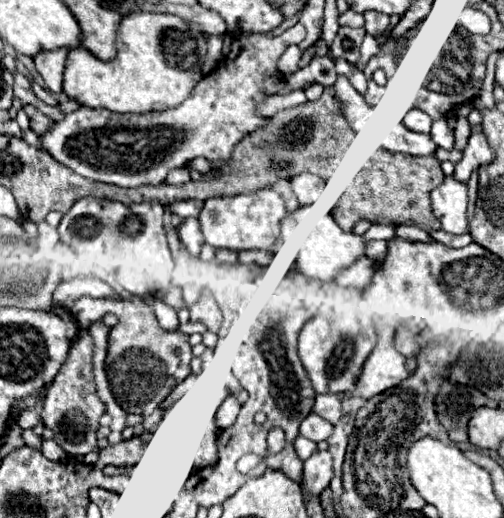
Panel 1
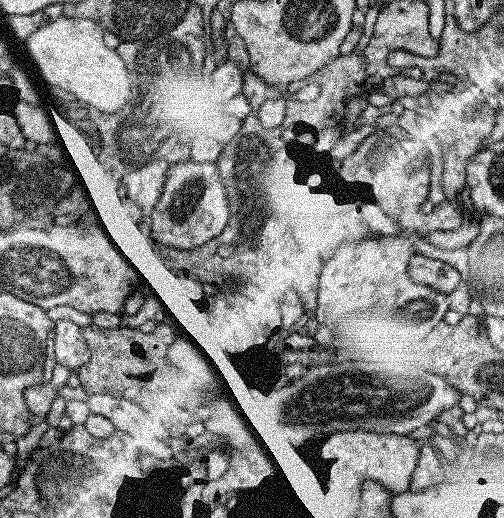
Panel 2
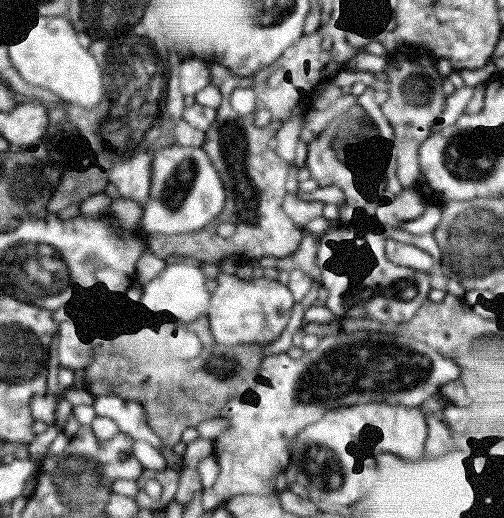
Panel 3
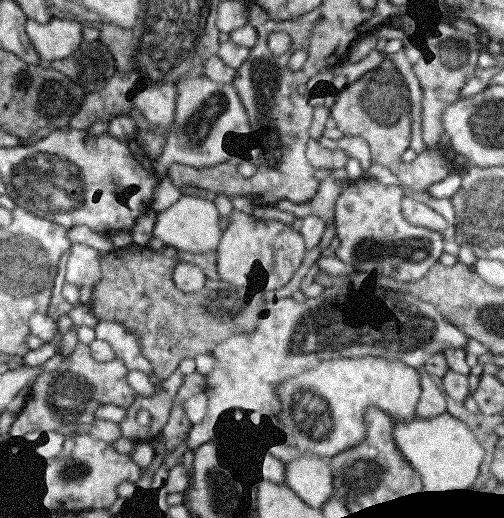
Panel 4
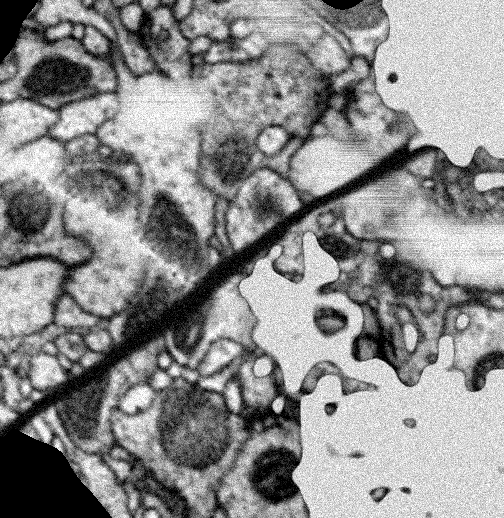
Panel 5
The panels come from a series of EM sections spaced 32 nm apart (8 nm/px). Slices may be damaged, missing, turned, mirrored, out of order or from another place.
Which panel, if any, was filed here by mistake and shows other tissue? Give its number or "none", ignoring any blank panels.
none

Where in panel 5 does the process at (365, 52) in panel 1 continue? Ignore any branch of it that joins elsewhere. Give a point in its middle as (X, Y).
(182, 6)

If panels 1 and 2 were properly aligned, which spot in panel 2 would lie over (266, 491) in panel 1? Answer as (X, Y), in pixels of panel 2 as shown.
(286, 64)

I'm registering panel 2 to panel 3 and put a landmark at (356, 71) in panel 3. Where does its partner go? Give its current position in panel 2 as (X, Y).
(394, 93)

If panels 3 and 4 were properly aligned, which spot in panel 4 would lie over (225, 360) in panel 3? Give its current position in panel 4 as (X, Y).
(230, 298)

